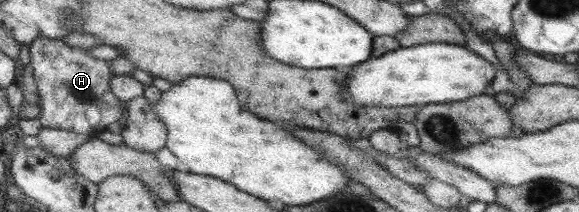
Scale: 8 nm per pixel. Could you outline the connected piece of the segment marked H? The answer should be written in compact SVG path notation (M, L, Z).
M39 37L29 44L29 65L32 67L36 91L40 98L40 116L37 119L42 128L66 130L96 138L107 125L118 122L124 115L124 104L110 92L110 77L114 72L110 70L109 61L94 59L86 51L86 48L69 46L60 38Z

